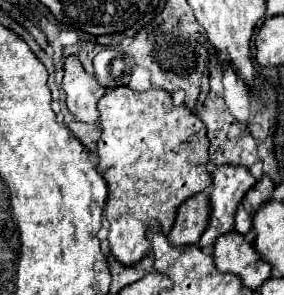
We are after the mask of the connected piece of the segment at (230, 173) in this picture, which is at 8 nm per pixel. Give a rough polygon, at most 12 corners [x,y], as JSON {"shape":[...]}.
{"shape":[[247,168],[213,172],[209,248],[235,228],[235,212],[257,184]]}

